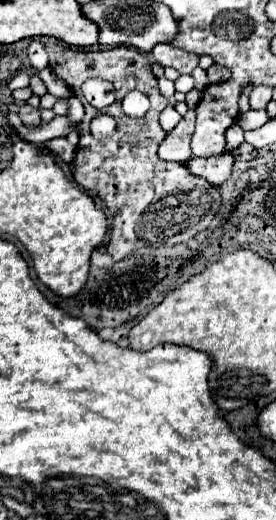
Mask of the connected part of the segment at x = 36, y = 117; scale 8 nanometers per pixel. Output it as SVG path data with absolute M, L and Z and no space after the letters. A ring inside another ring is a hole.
M24 105L20 107L20 119L26 127L34 127L34 125L40 125L42 123L42 117L40 117L40 109L34 109L30 105Z

